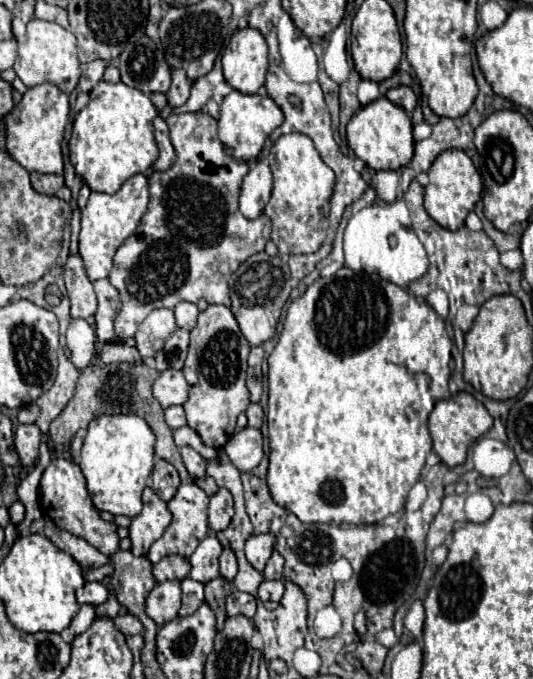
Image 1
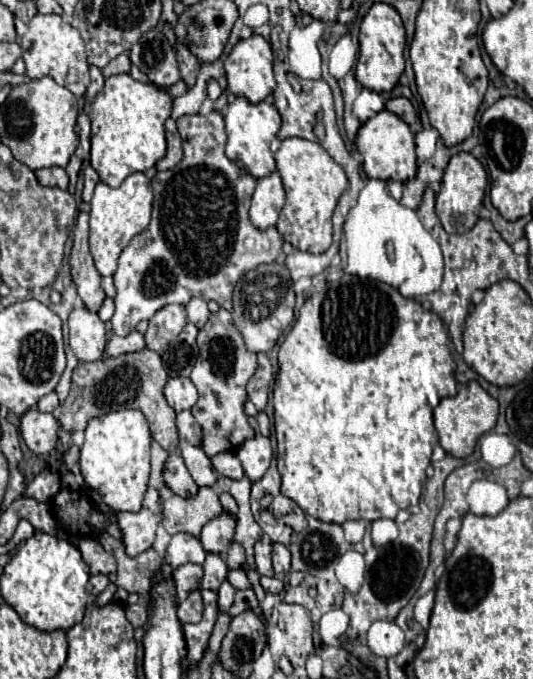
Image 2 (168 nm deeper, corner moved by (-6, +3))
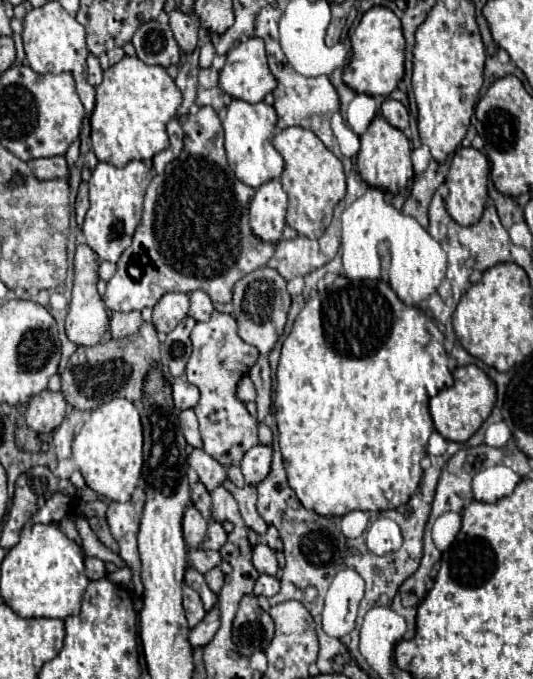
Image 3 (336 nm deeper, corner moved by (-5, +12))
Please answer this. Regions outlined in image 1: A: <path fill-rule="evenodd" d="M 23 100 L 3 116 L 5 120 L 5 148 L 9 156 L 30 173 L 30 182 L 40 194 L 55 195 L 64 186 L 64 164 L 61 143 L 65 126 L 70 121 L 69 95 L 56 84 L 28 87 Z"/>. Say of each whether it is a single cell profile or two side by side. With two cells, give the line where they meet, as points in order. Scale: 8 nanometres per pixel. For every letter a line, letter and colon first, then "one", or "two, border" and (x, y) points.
A: two, border (30, 173), (38, 171), (63, 174)

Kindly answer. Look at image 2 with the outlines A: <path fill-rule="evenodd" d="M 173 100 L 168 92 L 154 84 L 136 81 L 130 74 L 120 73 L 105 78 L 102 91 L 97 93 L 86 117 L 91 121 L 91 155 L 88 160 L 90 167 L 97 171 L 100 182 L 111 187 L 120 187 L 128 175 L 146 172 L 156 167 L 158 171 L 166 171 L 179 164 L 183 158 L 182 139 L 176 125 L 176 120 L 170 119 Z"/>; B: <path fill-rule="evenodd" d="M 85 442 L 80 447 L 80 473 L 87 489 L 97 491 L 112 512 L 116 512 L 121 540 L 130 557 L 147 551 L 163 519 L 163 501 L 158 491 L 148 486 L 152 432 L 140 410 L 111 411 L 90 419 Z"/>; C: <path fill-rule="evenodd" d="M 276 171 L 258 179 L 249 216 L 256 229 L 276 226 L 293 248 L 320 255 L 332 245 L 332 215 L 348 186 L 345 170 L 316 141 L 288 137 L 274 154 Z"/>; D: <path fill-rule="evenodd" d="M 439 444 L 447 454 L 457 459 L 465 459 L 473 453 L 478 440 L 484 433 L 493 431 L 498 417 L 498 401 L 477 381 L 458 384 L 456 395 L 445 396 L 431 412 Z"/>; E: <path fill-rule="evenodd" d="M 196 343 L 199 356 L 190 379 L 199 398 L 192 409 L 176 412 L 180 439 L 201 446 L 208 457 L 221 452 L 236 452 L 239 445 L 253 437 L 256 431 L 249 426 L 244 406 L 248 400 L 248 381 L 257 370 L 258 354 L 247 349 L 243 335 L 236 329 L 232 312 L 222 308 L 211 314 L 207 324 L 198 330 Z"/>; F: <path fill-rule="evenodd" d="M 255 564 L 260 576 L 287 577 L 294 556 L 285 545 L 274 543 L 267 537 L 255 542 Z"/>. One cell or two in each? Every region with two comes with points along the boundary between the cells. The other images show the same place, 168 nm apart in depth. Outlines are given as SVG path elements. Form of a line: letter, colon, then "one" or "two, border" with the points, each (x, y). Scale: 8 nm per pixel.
A: two, border (169, 117), (164, 122), (165, 151), (154, 166)
B: two, border (148, 486), (144, 492), (140, 509), (116, 513)
C: two, border (276, 171), (280, 177), (285, 194), (284, 202), (278, 212), (276, 225)
D: one
E: two, border (190, 410), (190, 413), (200, 426), (200, 445)
F: two, border (272, 542), (271, 566), (274, 575)

